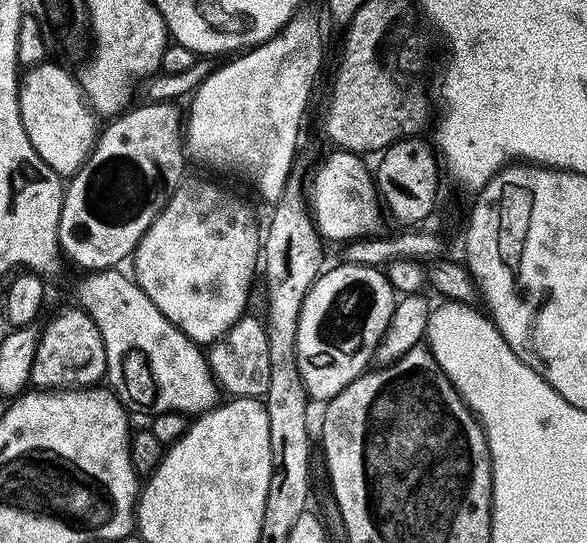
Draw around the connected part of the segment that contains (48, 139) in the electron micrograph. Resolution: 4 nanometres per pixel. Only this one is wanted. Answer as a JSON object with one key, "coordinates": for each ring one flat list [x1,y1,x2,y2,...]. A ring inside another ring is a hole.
{"coordinates":[[33,63,29,67,32,69,19,77,18,106,30,146,34,146,42,162,46,162,46,166,50,166,61,178,71,178,92,152,98,135,98,120,84,99,79,79,60,65,63,63,50,63]]}

